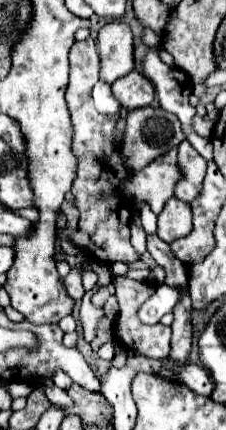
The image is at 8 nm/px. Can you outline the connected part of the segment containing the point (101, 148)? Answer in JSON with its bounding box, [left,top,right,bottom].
[59,37,139,263]

